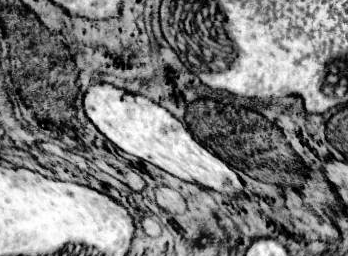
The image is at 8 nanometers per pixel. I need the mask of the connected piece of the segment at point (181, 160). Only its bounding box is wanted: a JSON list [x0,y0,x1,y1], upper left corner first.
[84,83,244,195]

